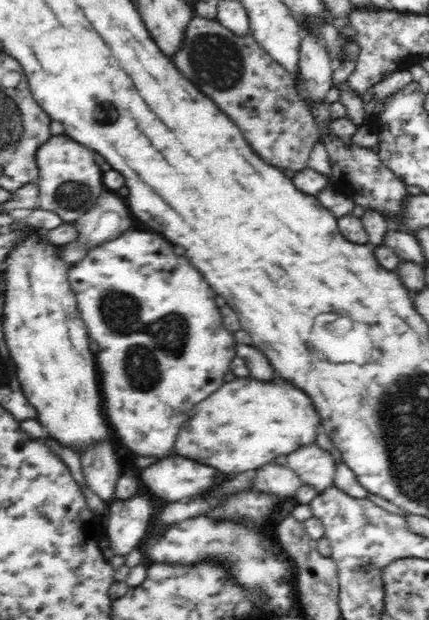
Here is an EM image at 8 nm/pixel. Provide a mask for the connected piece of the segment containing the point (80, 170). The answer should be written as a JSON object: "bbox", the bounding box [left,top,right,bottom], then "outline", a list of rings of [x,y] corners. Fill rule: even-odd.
{"bbox":[35,133,107,223],"outline":[[[65,133],[51,135],[36,150],[36,163],[38,163],[38,178],[35,182],[39,185],[41,209],[56,212],[64,223],[78,220],[84,212],[94,207],[98,196],[107,190],[102,183],[103,172],[94,161],[94,151],[72,140]]]}

